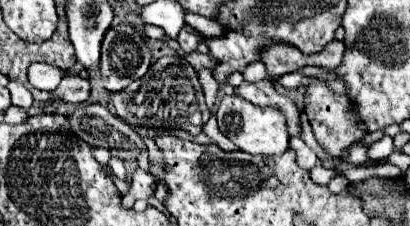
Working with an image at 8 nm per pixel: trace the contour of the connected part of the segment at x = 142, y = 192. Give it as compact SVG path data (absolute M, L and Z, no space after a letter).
M137 166L137 168L131 172L131 188L129 188L129 192L121 198L121 206L129 210L129 208L133 208L135 200L139 200L139 198L147 200L147 198L151 198L153 194L155 194L155 180L153 180L153 176L147 174L143 168Z

